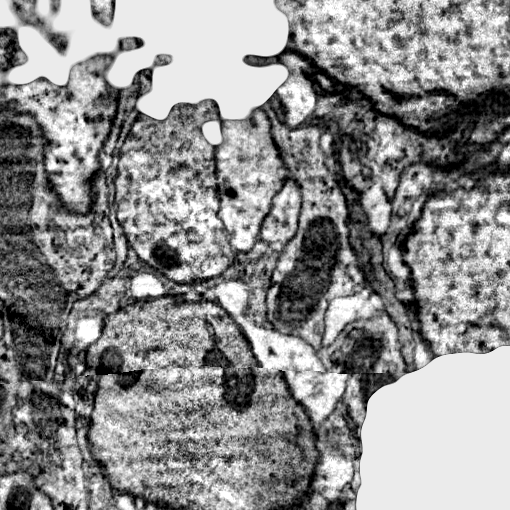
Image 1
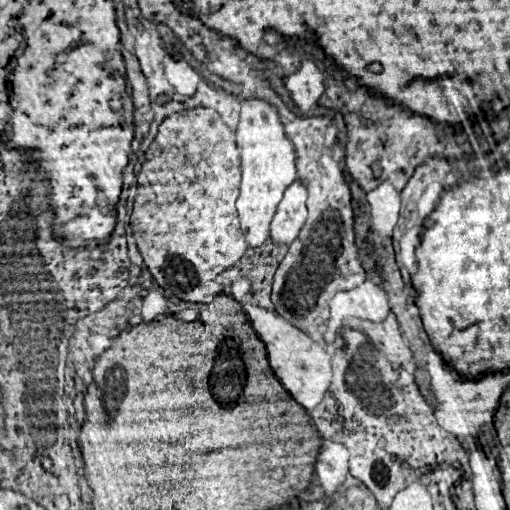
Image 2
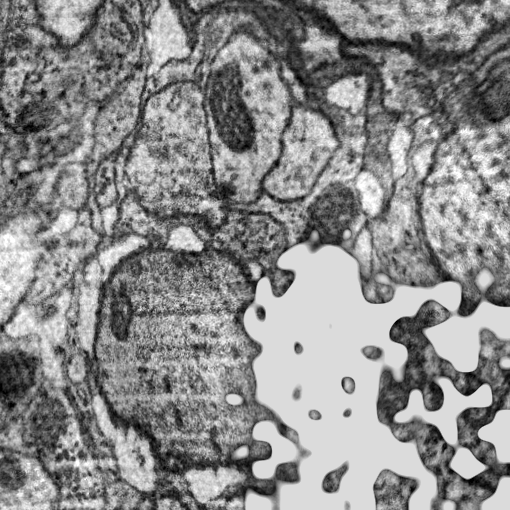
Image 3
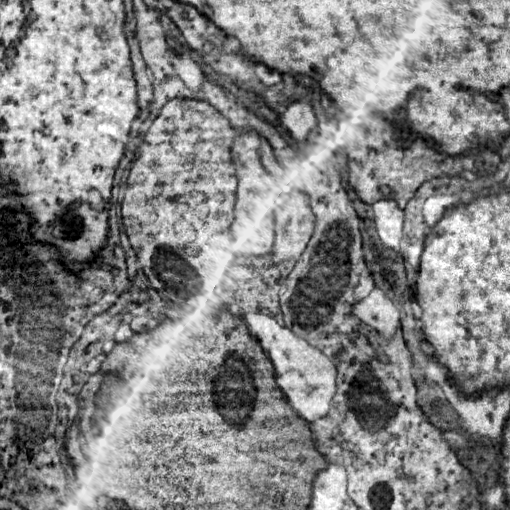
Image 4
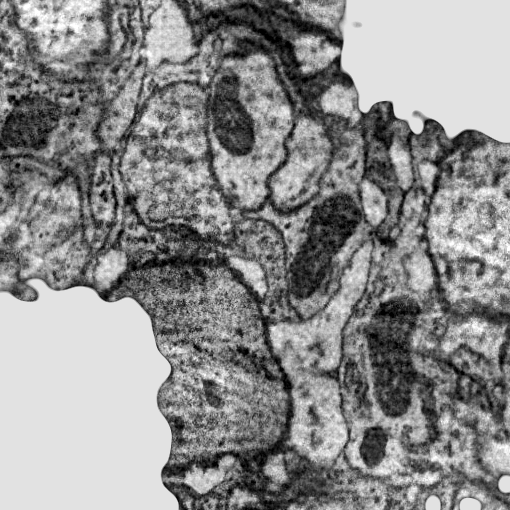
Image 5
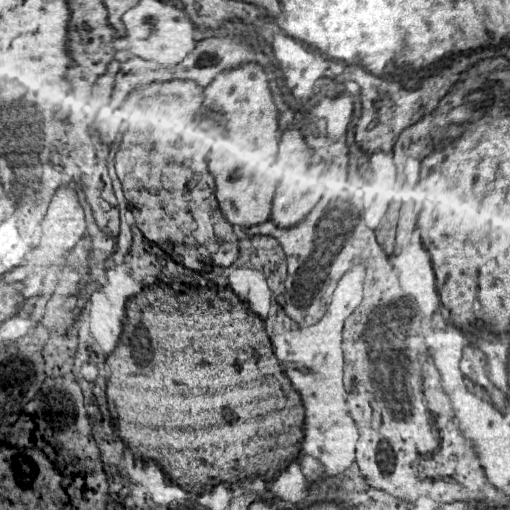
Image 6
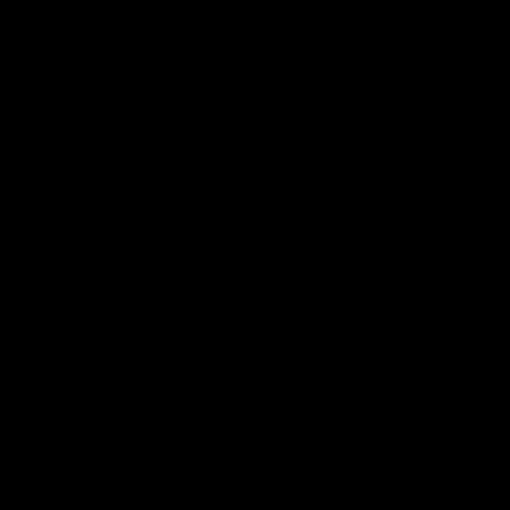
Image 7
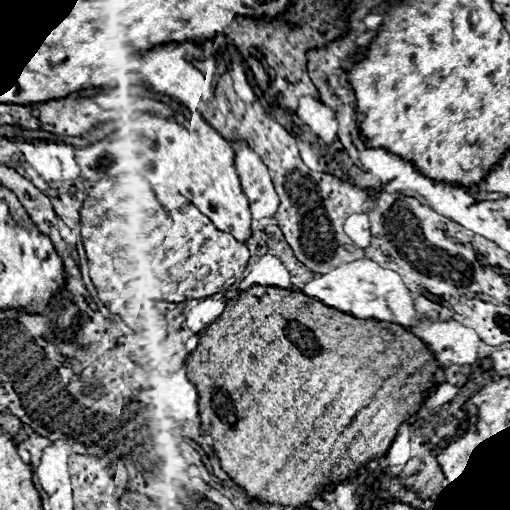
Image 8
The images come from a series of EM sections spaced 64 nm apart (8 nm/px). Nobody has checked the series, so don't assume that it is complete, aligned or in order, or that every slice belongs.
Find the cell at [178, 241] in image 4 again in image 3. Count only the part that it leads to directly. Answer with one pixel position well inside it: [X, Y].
[171, 168]

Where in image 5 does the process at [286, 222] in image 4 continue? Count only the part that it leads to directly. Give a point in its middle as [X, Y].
[310, 150]

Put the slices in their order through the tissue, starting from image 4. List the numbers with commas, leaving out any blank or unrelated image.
4, 2, 1, 8, 6, 5, 3

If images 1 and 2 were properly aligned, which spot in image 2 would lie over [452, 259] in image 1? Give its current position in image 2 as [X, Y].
[467, 250]

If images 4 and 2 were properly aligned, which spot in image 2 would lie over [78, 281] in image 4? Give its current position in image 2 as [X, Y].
[78, 285]

